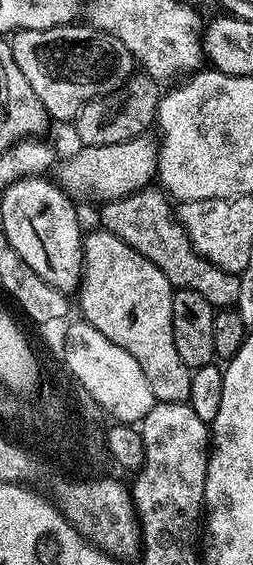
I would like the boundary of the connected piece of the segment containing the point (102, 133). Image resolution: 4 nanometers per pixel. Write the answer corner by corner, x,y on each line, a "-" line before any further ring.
135,73
119,89
87,101
79,109
75,120
77,139
81,147
119,145
123,141
138,139
154,126
157,106
163,94
158,80
144,73

